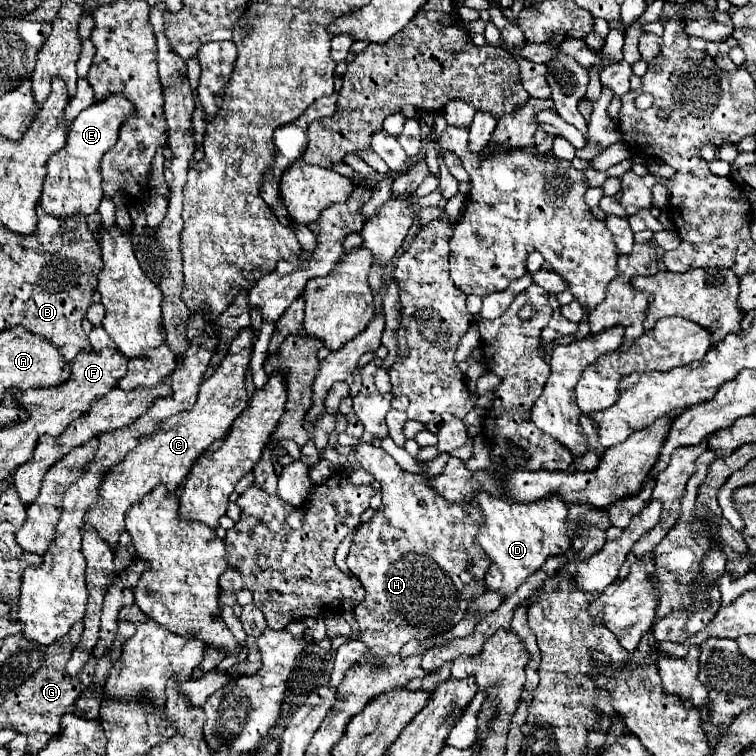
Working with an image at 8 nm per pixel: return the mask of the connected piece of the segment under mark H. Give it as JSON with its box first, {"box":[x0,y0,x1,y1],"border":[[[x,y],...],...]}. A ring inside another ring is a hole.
{"box":[346,441,490,657],"border":[[[360,441],[354,451],[360,465],[374,475],[382,491],[378,513],[368,523],[360,525],[346,559],[350,571],[360,579],[366,591],[364,601],[354,609],[358,621],[356,639],[362,641],[374,657],[388,657],[398,653],[410,639],[430,639],[450,631],[466,615],[466,601],[474,601],[484,593],[484,577],[490,569],[490,561],[476,541],[476,523],[482,517],[478,509],[466,503],[444,501],[420,475],[404,471],[382,447]]]}

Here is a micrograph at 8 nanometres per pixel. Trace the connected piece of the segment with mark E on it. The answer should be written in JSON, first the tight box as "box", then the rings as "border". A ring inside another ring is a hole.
{"box":[40,93,134,219],"border":[[[118,93],[118,95],[108,95],[104,101],[90,105],[72,121],[66,137],[66,147],[60,149],[46,165],[48,175],[40,197],[40,205],[44,207],[46,213],[62,219],[72,217],[78,211],[82,211],[84,215],[96,213],[104,197],[100,161],[104,153],[112,149],[112,145],[116,145],[120,125],[130,117],[132,111],[134,111],[132,103]]]}

